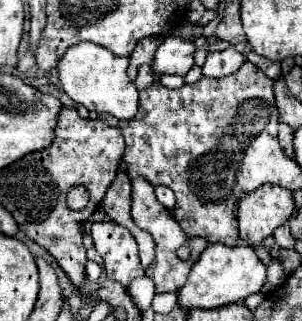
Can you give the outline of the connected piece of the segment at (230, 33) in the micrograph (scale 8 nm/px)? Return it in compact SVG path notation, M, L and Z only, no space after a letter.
M235 17L235 25L219 25L219 39L229 41L231 45L237 45L245 41L245 33L241 27L241 19Z

